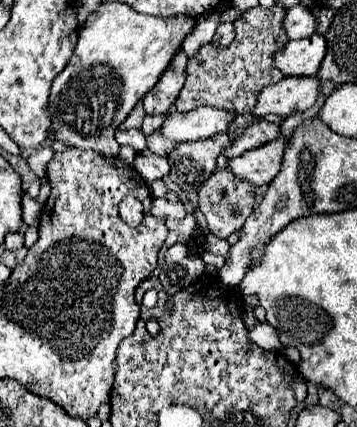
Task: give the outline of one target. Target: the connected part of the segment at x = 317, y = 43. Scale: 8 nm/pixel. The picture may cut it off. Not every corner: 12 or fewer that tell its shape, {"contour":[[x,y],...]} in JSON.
{"contour":[[326,38],[290,40],[274,58],[284,76],[316,76]]}

